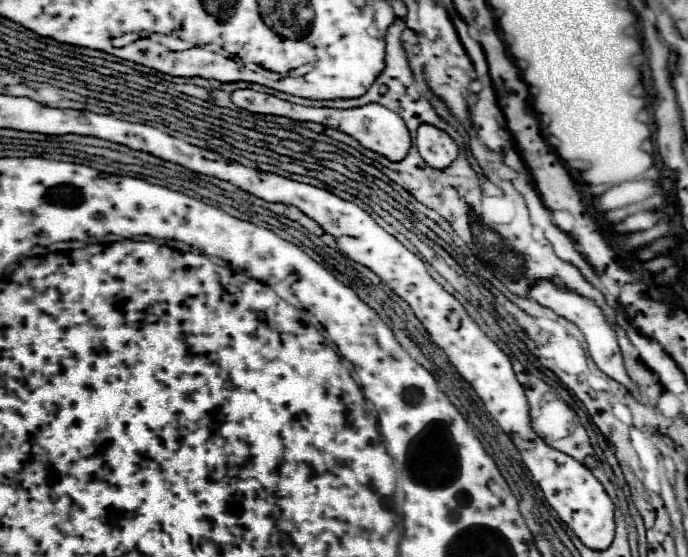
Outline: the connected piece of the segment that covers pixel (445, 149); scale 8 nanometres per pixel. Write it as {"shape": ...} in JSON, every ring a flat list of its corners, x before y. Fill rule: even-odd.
{"shape":[[423,124,417,128,417,150,423,156,423,160,433,168,447,168,459,154,457,144,451,140,451,136,431,124]]}

